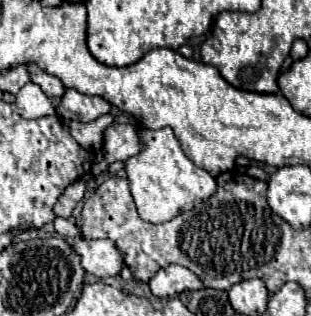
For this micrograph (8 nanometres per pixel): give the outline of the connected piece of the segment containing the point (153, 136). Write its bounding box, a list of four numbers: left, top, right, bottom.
[125,127,217,223]

